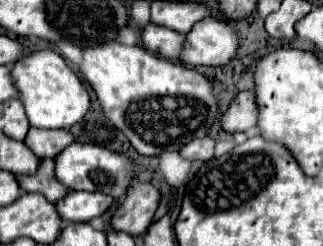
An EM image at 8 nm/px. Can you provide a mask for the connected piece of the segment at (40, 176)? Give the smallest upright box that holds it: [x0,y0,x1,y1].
[16,158,68,202]

